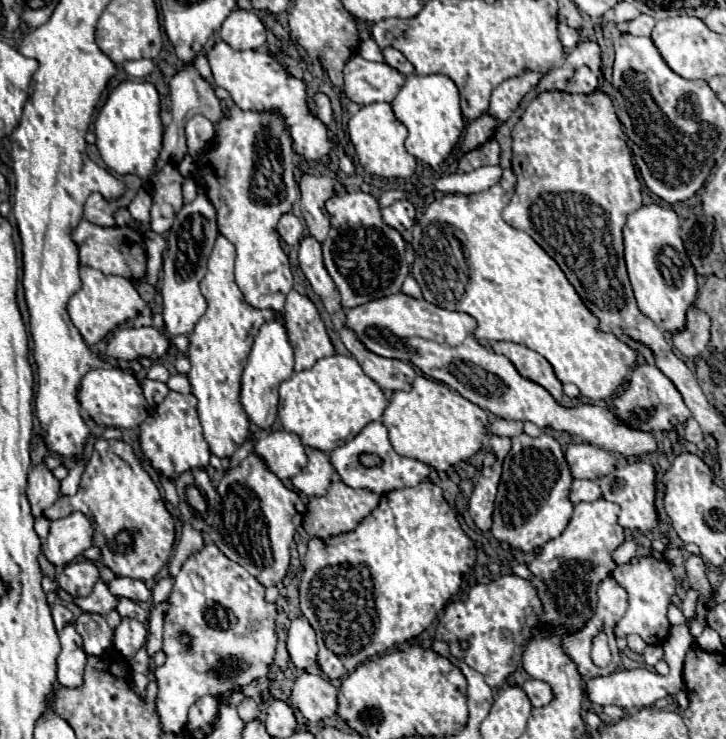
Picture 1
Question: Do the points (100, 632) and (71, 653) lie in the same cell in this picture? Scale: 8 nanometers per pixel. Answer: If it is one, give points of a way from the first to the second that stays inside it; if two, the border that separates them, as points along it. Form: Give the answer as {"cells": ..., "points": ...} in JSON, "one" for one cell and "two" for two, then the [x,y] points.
{"cells":"two","points":[[73,623],[79,636],[82,638],[83,644],[81,646],[87,655]]}

